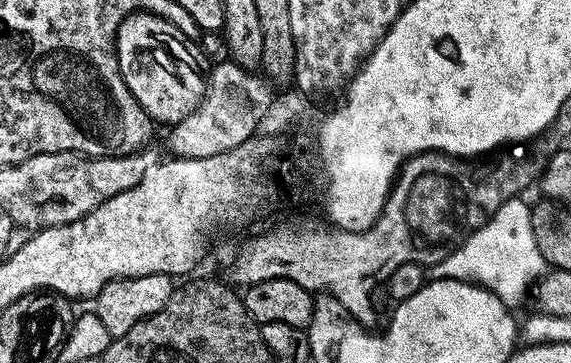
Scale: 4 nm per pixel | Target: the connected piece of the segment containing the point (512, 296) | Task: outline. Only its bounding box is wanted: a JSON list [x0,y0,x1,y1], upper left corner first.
[428,196,547,308]

